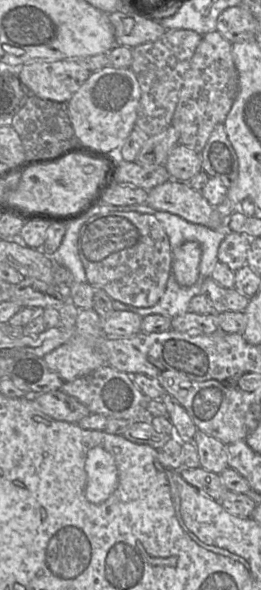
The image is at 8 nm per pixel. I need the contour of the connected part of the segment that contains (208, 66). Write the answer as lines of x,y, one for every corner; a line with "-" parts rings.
216,30
203,35
191,59
190,66
184,75
178,103
172,118
172,125
179,133
179,143
200,154
214,127
217,124
224,123
237,93
238,72
232,55
232,43

